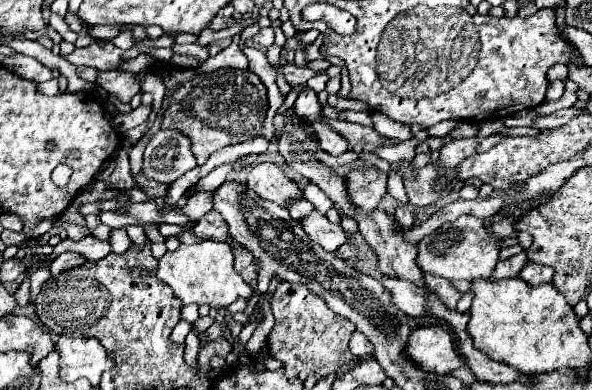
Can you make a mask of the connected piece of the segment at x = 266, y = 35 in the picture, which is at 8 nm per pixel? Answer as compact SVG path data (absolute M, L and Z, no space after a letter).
M269 26L269 28L261 28L261 30L253 36L253 40L255 40L257 44L261 44L263 48L267 48L267 46L273 44L273 40L275 40L275 32L273 32L271 26Z

